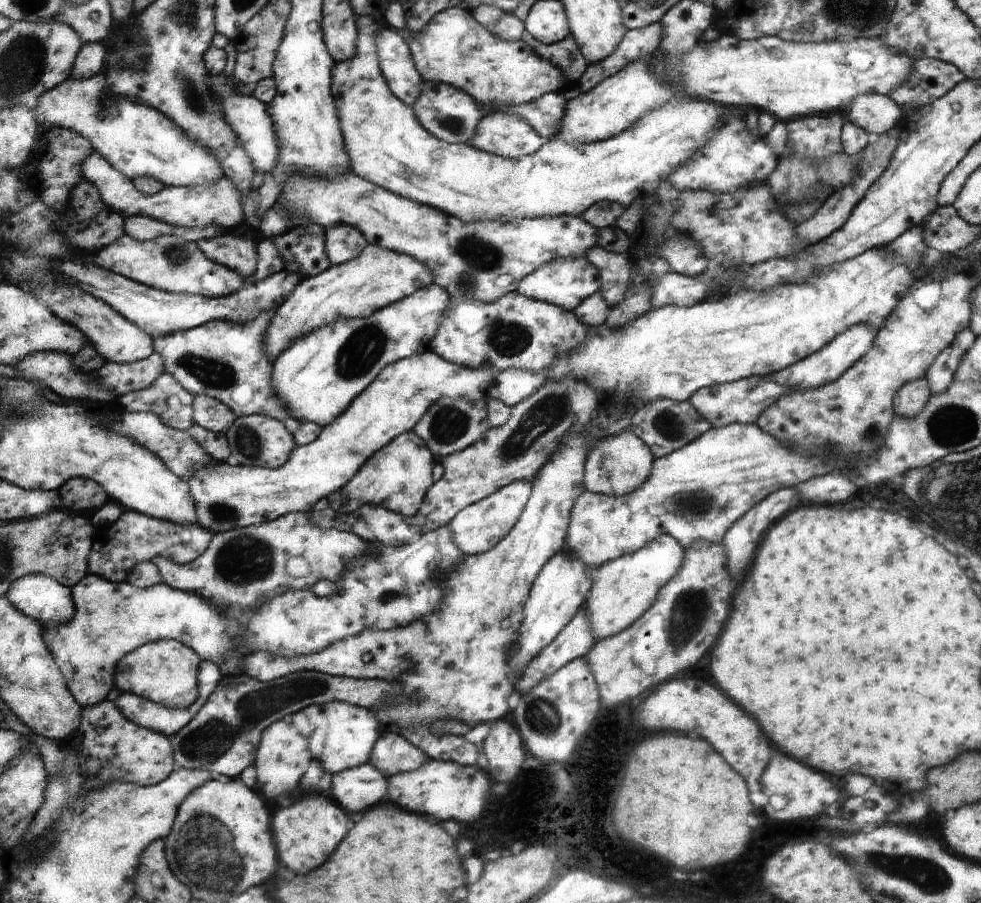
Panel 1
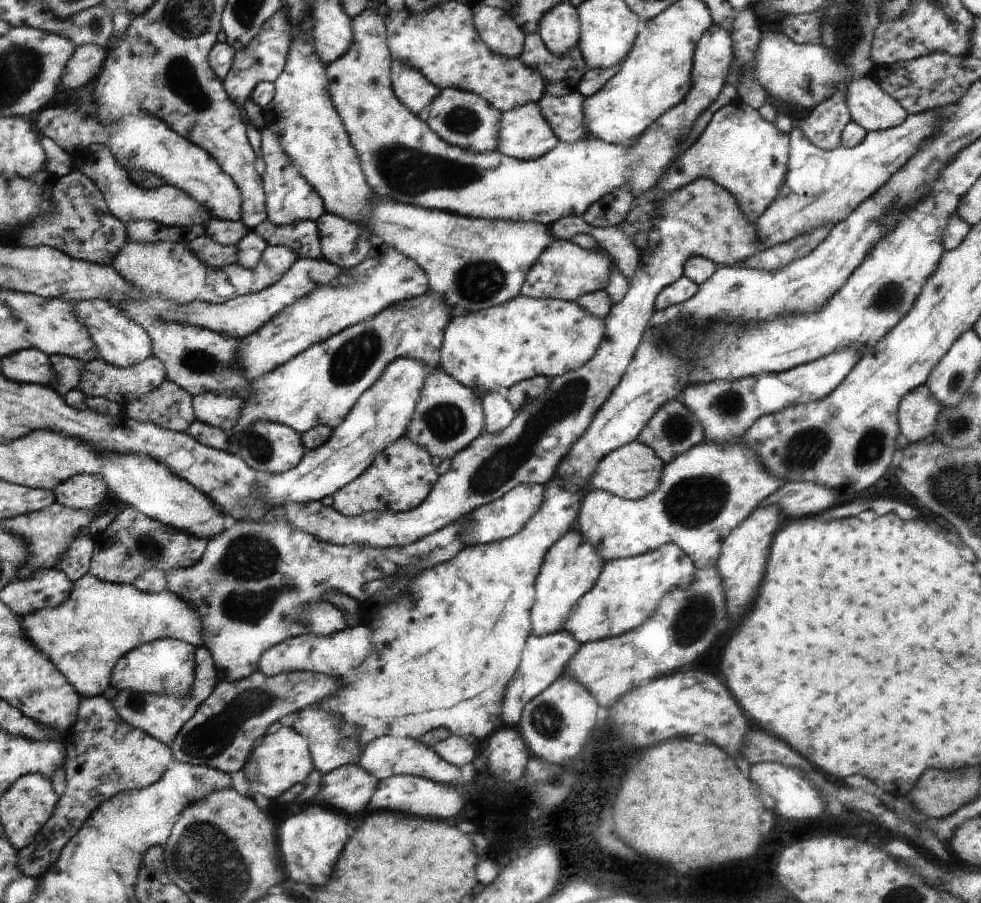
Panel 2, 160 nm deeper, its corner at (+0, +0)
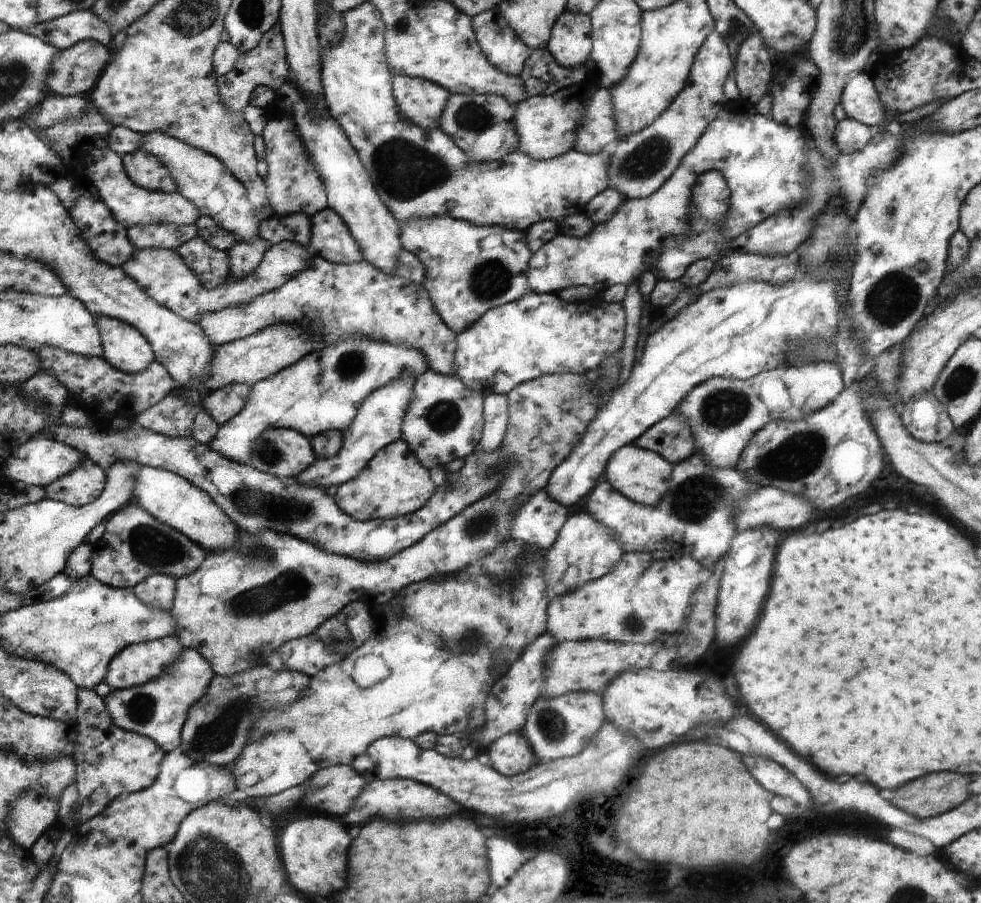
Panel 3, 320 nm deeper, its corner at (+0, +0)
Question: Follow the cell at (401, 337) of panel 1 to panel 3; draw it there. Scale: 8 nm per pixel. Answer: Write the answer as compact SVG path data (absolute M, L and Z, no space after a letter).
M364 337L348 339L336 345L326 345L320 350L314 349L312 353L308 353L300 361L281 370L274 377L267 377L266 380L252 386L250 398L244 409L228 424L223 424L218 429L217 436L213 438L209 446L214 451L225 455L226 458L249 464L253 456L254 444L261 440L266 430L296 429L302 434L307 434L310 440L330 429L343 432L349 428L350 423L358 414L362 401L372 391L381 389L389 382L396 381L405 375L417 379L426 372L426 369L428 369L428 363L420 351Z

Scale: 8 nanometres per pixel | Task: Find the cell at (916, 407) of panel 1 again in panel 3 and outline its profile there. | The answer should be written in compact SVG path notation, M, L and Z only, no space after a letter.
M929 391L902 406L902 422L915 439L925 443L941 443L953 433L955 426L948 408Z

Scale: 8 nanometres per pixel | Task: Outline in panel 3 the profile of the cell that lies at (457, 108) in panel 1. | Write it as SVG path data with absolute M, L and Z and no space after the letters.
M454 93L442 113L439 127L465 151L468 159L476 162L500 161L519 147L519 136L515 127L516 110L516 103L498 95Z

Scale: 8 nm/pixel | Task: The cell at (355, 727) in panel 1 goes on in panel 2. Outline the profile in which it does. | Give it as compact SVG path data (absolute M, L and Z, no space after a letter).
M319 706L302 709L290 716L294 717L294 720L292 720L294 730L305 736L309 742L309 751L313 758L314 769L325 775L339 766L358 762L362 751L359 750L357 741L351 740L351 732L355 731L351 725L346 725L343 721L334 723Z

